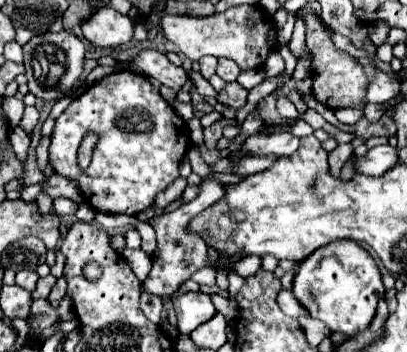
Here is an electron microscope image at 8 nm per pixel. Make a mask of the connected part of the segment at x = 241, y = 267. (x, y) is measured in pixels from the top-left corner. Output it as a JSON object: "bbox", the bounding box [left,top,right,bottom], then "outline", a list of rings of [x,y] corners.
{"bbox":[233,257,261,277],"outline":[[[245,257],[243,261],[239,261],[239,263],[235,263],[233,265],[233,269],[241,275],[241,277],[249,277],[251,273],[255,273],[255,269],[259,269],[261,267],[261,259],[259,257]]]}

